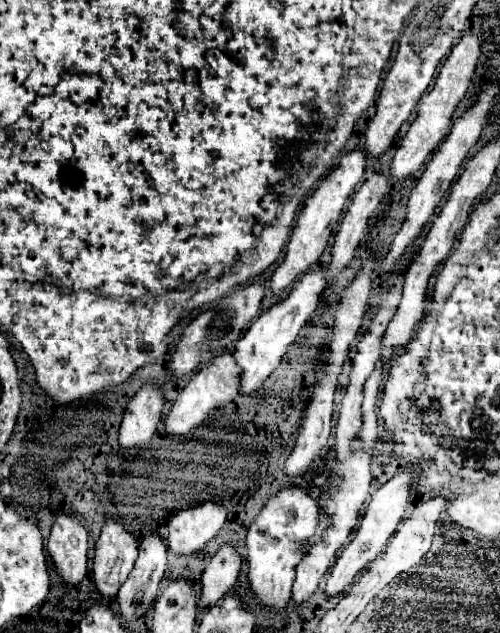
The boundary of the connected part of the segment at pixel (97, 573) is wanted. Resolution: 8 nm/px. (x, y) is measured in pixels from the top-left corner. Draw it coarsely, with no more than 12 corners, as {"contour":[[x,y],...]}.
{"contour":[[106,520],[92,564],[102,598],[116,598],[138,556],[136,538]]}

